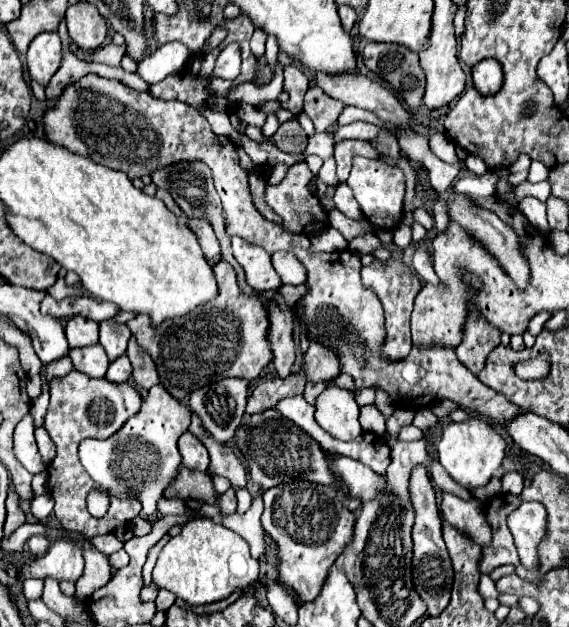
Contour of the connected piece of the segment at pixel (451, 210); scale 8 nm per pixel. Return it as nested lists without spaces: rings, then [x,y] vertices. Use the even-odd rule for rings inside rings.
[[[456,194],[454,200],[448,204],[448,214],[450,220],[458,222],[460,226],[464,226],[474,238],[480,238],[480,244],[488,246],[490,252],[494,252],[494,258],[502,264],[502,268],[512,276],[512,280],[516,282],[516,286],[520,290],[524,290],[528,286],[528,264],[520,252],[520,244],[518,244],[518,236],[516,232],[512,232],[512,228],[504,226],[504,222],[498,220],[498,216],[494,212],[486,212],[484,208],[474,206],[466,194]]]

